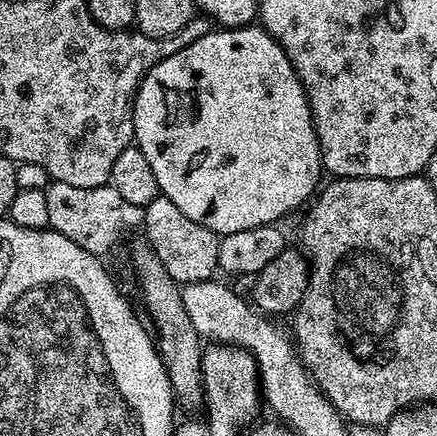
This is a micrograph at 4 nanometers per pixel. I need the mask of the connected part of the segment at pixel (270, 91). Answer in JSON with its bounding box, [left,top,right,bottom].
[132,26,324,237]

